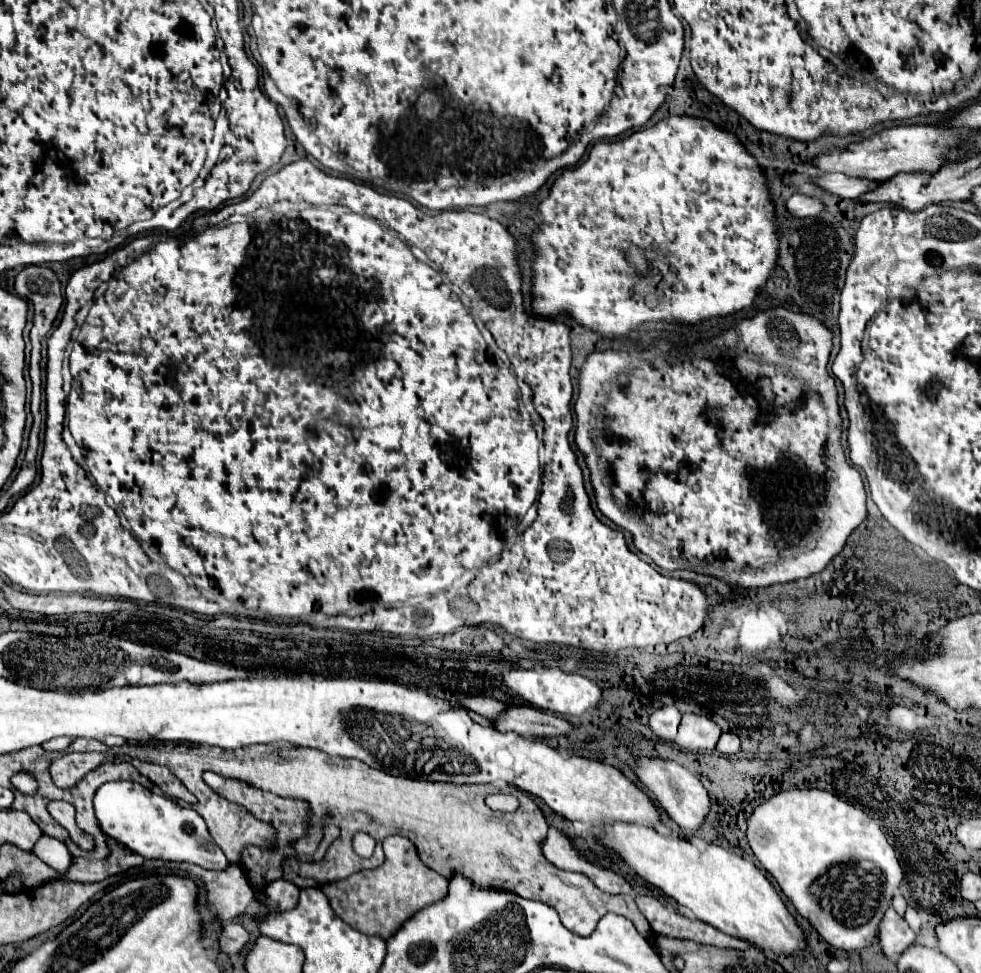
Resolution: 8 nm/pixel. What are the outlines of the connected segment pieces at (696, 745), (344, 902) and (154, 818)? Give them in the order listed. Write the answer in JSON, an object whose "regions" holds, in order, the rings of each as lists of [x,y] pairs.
{"regions":[[[[687,713],[681,719],[675,745],[687,751],[715,751],[719,737],[721,727],[717,723],[709,721],[707,717]]],[[[395,835],[389,837],[389,849],[385,849],[385,863],[381,867],[359,871],[347,879],[323,885],[323,893],[329,895],[333,911],[337,911],[337,915],[353,929],[367,935],[383,935],[383,939],[389,939],[405,923],[407,917],[441,899],[447,893],[447,883],[449,881],[443,875],[429,869],[419,859],[417,849],[409,839]]],[[[109,781],[101,785],[93,797],[95,817],[105,835],[123,843],[131,851],[143,855],[145,859],[161,861],[187,861],[205,869],[225,869],[227,857],[211,839],[205,819],[169,797],[151,793],[139,783],[133,781]]]]}

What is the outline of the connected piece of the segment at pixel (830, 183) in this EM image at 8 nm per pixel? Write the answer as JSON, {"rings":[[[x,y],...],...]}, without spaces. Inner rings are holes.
{"rings":[[[825,173],[813,179],[819,187],[827,189],[829,193],[835,193],[839,197],[851,197],[857,199],[869,191],[875,191],[879,187],[877,179],[865,179],[865,177],[849,177],[845,173]]]}

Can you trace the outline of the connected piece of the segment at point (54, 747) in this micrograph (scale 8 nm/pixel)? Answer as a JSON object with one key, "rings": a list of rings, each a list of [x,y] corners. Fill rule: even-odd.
{"rings":[[[55,737],[55,739],[47,741],[43,745],[43,749],[47,749],[47,751],[63,751],[63,749],[67,749],[71,745],[71,741],[73,741],[71,737]]]}

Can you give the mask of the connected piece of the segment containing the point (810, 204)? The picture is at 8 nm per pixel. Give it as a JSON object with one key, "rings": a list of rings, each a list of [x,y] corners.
{"rings":[[[795,193],[795,195],[787,201],[787,209],[789,209],[789,213],[795,215],[795,217],[815,217],[817,213],[821,213],[821,211],[825,209],[825,203],[823,203],[821,199]]]}

